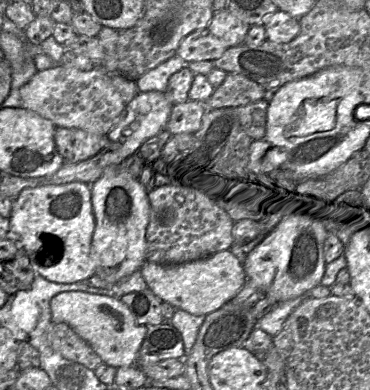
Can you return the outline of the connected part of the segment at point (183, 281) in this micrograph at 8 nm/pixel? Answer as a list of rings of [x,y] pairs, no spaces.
[[[229,249],[184,264],[162,265],[145,261],[141,273],[148,288],[163,302],[193,315],[207,315],[221,308],[233,299],[247,280],[243,263]]]

